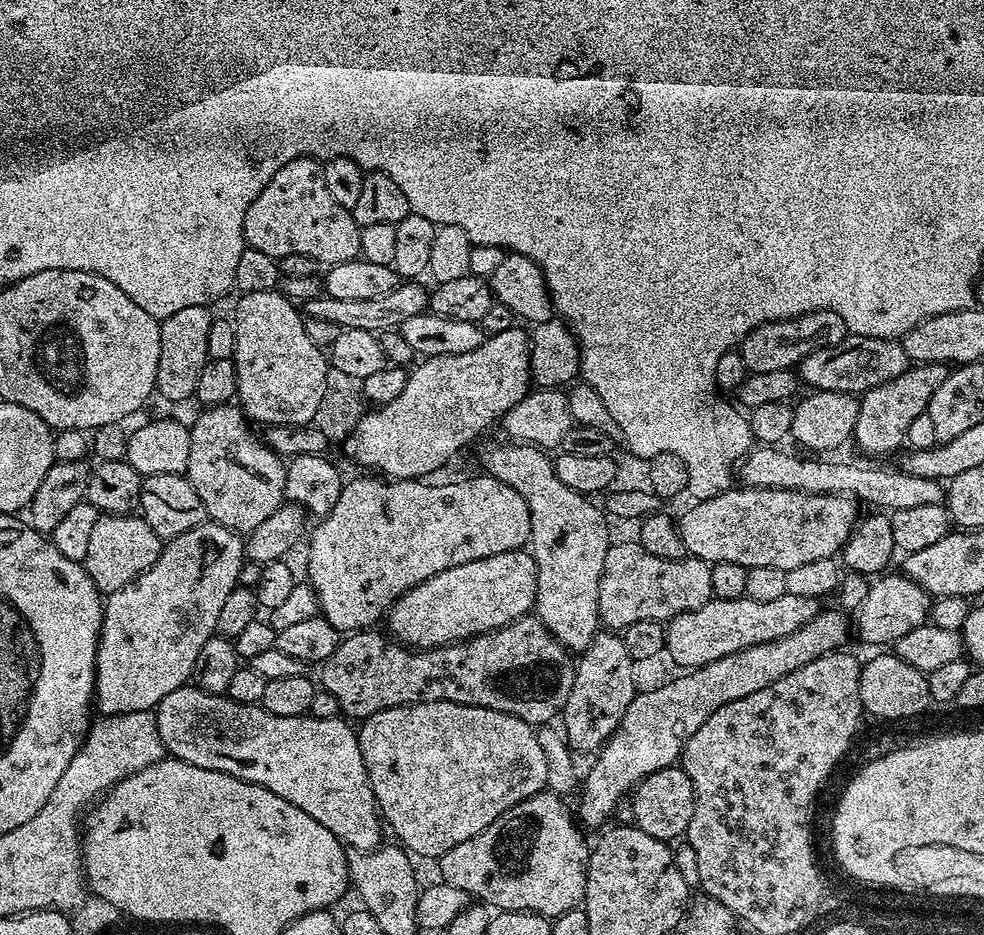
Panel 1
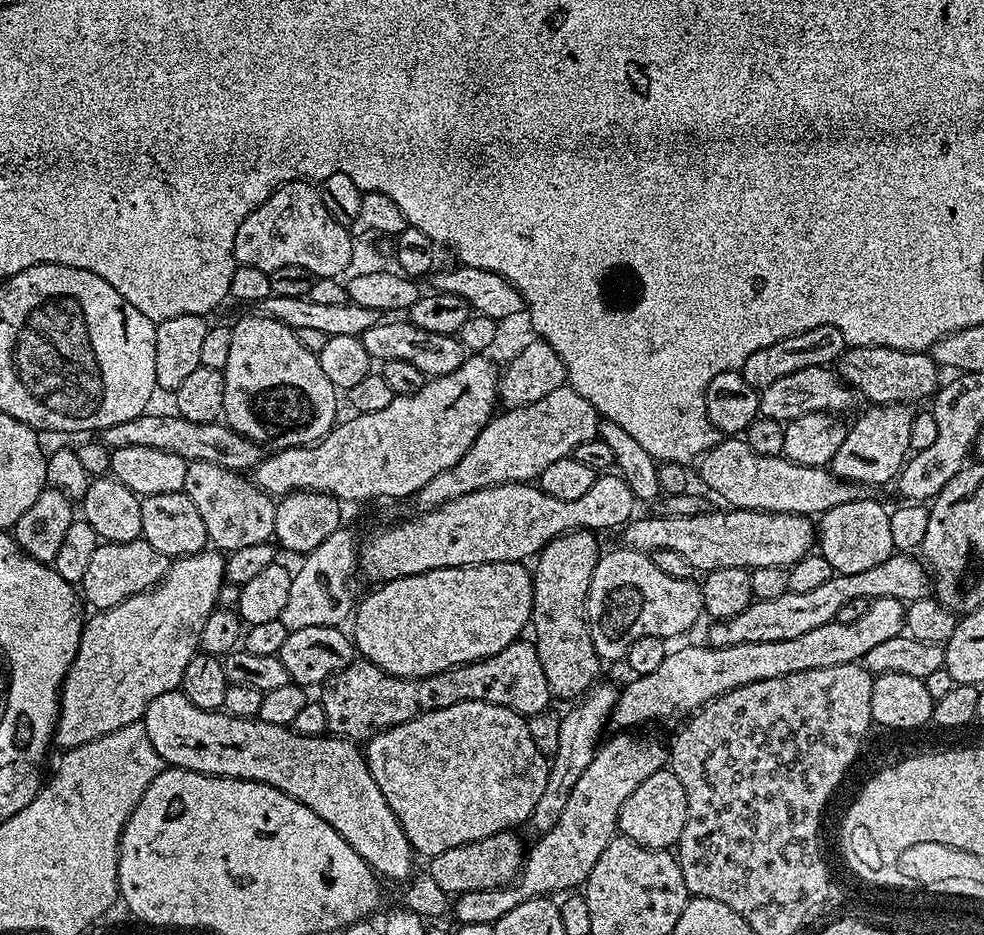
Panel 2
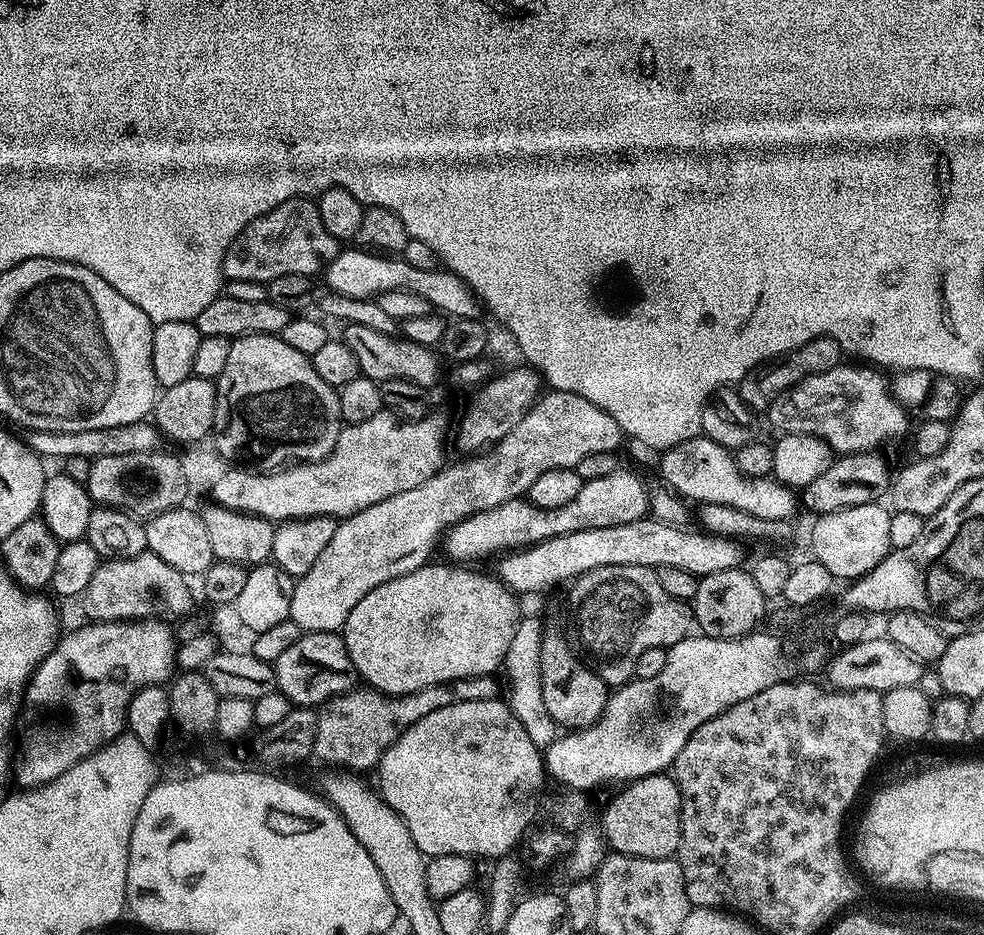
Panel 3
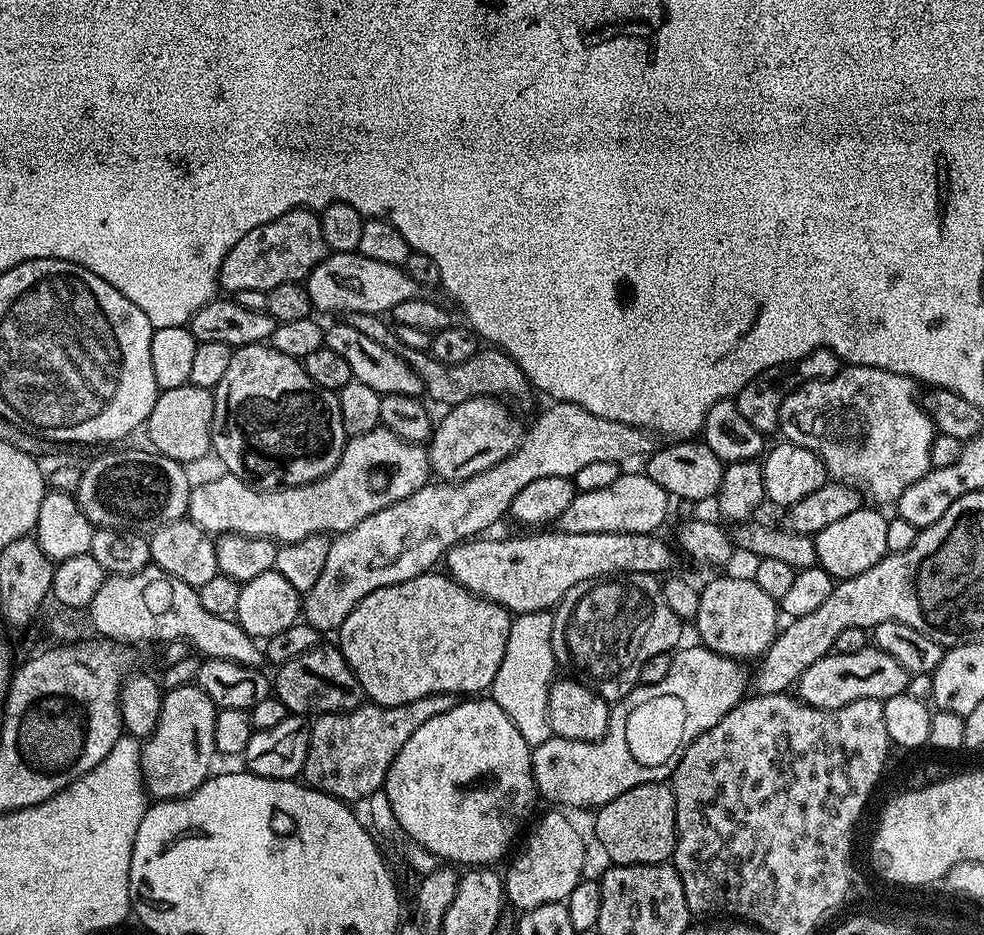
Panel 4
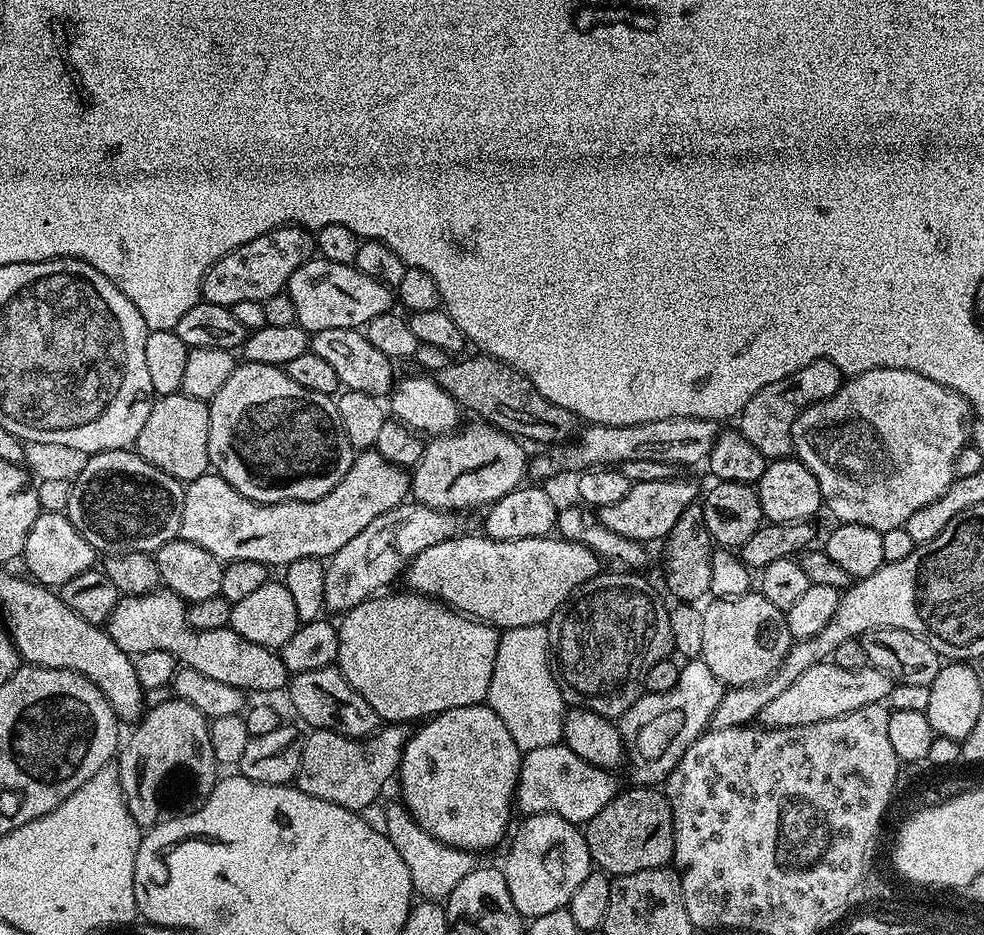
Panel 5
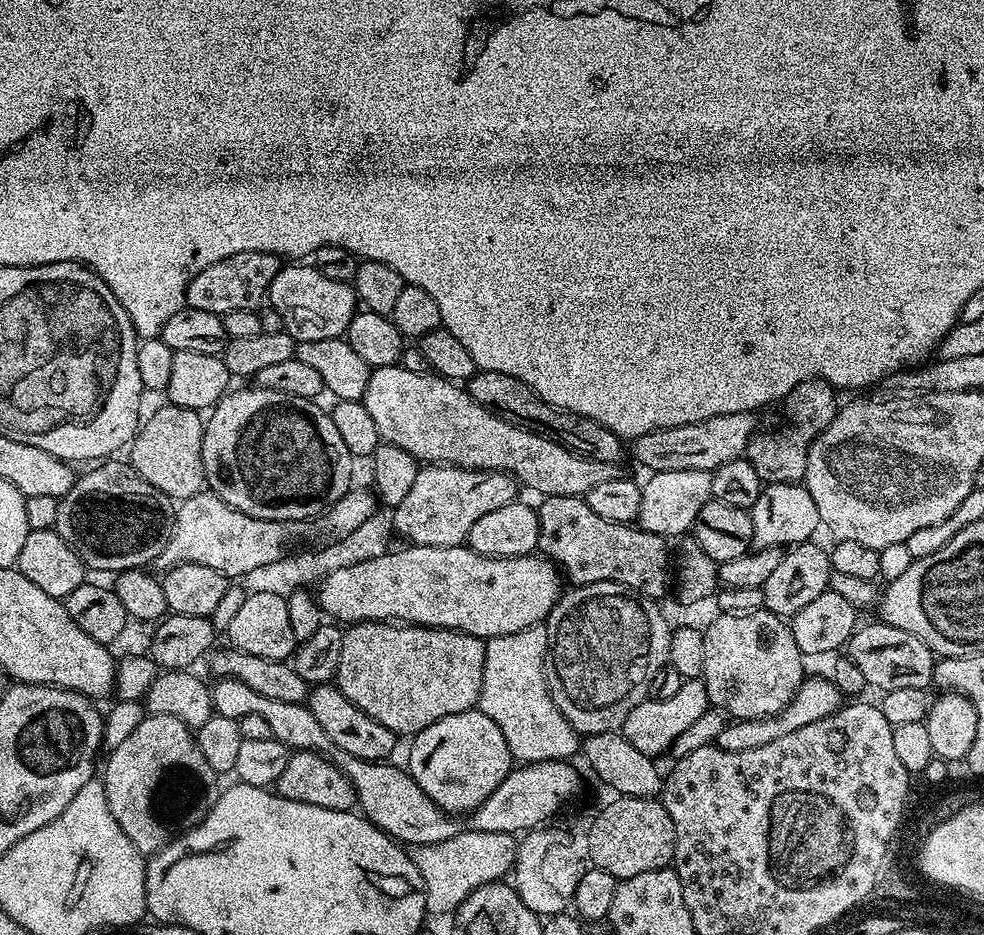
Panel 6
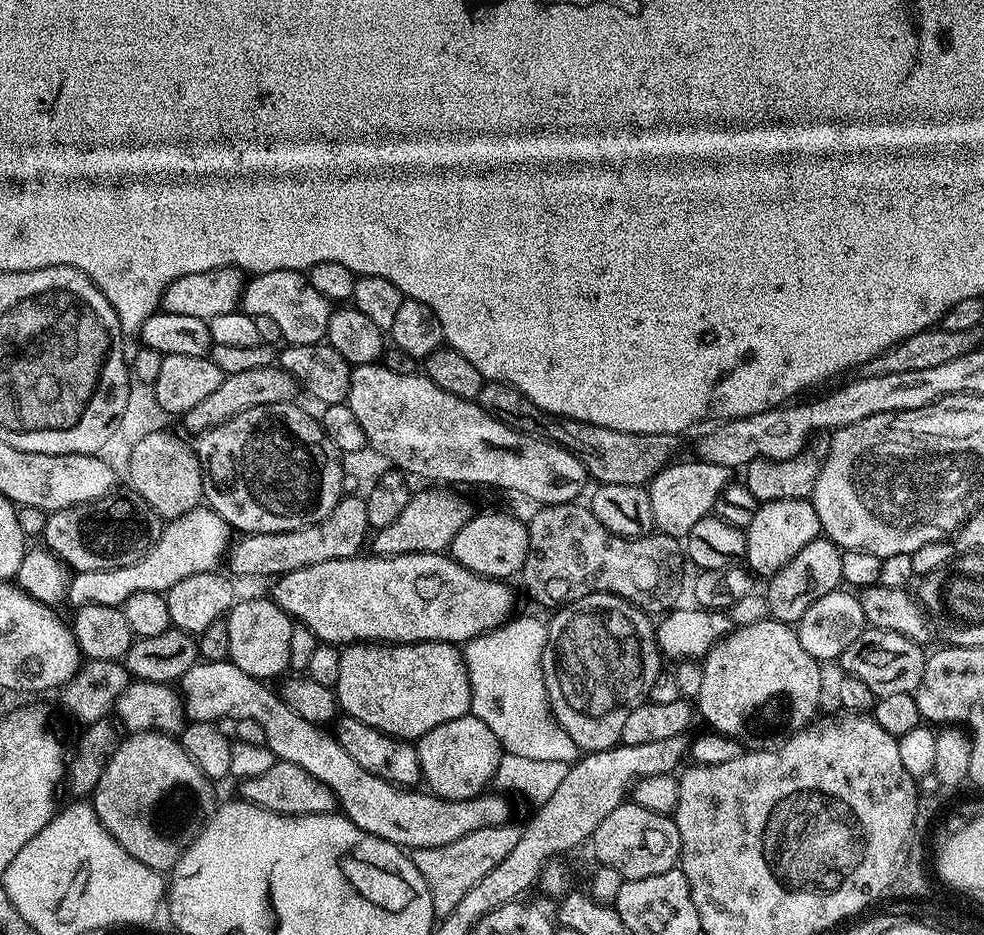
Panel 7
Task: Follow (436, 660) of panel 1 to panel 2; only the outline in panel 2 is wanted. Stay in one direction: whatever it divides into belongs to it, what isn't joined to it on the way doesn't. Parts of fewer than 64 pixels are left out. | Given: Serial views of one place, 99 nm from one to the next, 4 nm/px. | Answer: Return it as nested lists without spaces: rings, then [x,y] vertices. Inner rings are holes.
[[[527,639],[515,640],[506,650],[473,664],[462,664],[423,680],[407,680],[386,674],[378,666],[363,658],[353,659],[338,674],[325,680],[319,689],[318,702],[326,710],[328,732],[353,742],[373,740],[379,732],[410,722],[430,710],[442,710],[467,700],[481,700],[494,706],[514,710],[525,718],[539,716],[545,711],[548,700],[553,699],[548,689],[542,662],[536,653],[535,643]]]

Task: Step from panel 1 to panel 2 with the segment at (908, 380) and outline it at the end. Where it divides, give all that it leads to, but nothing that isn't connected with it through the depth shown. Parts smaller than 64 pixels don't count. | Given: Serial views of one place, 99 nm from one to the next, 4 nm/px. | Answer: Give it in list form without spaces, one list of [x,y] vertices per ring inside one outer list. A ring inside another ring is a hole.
[[[872,404],[857,418],[856,422],[844,433],[842,446],[838,446],[838,454],[834,454],[830,471],[839,480],[848,480],[852,484],[869,486],[868,484],[888,484],[899,477],[900,471],[912,452],[910,446],[910,422],[914,412],[906,404]]]

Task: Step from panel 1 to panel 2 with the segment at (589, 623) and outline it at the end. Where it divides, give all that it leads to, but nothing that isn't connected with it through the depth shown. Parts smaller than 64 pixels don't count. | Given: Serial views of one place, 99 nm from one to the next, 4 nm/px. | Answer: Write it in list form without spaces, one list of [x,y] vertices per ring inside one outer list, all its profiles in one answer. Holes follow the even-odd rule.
[[[573,530],[556,536],[535,557],[536,568],[532,572],[531,631],[536,631],[534,643],[542,662],[542,674],[546,674],[548,689],[558,701],[575,701],[584,695],[601,678],[600,655],[590,642],[588,625],[584,619],[584,603],[590,590],[590,578],[594,566],[600,560],[602,547],[592,530]]]

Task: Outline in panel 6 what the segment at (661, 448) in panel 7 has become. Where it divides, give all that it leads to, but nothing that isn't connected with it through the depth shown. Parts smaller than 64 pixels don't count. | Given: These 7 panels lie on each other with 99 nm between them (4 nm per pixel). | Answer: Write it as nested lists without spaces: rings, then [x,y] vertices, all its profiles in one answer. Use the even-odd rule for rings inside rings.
[[[477,370],[466,381],[466,391],[474,398],[474,402],[478,402],[478,406],[482,406],[489,414],[497,416],[502,422],[510,422],[519,428],[536,432],[539,436],[546,436],[549,440],[561,444],[562,447],[580,453],[581,456],[614,464],[621,459],[619,456],[623,452],[625,455],[625,441],[615,436],[609,428],[585,416],[567,412],[565,408],[556,408],[548,404],[537,392],[530,390],[530,386],[526,386],[510,374]]]

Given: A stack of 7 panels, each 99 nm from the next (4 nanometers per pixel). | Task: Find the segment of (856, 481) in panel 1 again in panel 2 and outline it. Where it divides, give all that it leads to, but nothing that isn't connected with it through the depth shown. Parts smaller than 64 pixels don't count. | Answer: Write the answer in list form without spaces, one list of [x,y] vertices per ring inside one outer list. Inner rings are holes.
[[[743,438],[721,439],[700,457],[698,467],[701,482],[709,488],[707,491],[717,492],[728,508],[785,512],[816,518],[834,506],[842,506],[851,500],[863,500],[866,496],[861,485],[839,480],[827,467],[802,466],[782,454],[763,456],[750,450]]]

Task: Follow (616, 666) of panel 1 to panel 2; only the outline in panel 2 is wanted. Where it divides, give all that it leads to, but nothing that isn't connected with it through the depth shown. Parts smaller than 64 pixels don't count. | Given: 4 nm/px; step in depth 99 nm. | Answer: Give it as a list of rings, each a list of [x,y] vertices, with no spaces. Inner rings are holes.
[[[595,684],[579,699],[573,710],[568,711],[560,719],[558,732],[558,748],[551,759],[546,788],[538,800],[530,821],[538,834],[551,830],[561,817],[562,809],[566,806],[574,785],[593,760],[593,754],[603,739],[603,732],[611,721],[613,706],[616,705],[617,691],[603,684]],[[579,705],[579,706],[578,706]],[[602,736],[602,737],[601,737]]]

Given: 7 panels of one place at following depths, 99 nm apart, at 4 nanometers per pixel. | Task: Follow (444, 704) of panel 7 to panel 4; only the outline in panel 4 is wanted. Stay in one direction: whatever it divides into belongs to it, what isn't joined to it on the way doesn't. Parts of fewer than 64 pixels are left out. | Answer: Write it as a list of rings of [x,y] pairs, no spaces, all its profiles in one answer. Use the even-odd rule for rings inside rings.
[[[436,570],[423,572],[406,582],[382,586],[382,590],[366,594],[366,598],[346,614],[346,622],[342,622],[338,630],[338,647],[371,703],[402,706],[443,692],[484,694],[491,689],[494,674],[498,674],[498,666],[502,666],[502,654],[506,654],[513,613],[467,592],[455,580],[438,573]]]

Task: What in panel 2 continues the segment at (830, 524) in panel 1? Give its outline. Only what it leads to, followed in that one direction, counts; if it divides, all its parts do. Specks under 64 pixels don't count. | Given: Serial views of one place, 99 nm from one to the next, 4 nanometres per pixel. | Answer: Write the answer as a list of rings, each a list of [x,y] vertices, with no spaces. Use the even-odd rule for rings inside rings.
[[[728,508],[724,512],[709,510],[697,516],[658,516],[649,514],[639,520],[633,519],[623,529],[623,543],[627,547],[651,554],[654,550],[674,550],[674,554],[682,554],[686,562],[690,562],[693,570],[700,574],[707,574],[714,570],[727,568],[747,568],[758,566],[791,566],[809,555],[814,544],[814,524],[807,516],[786,514],[785,512],[759,512],[745,508]]]

